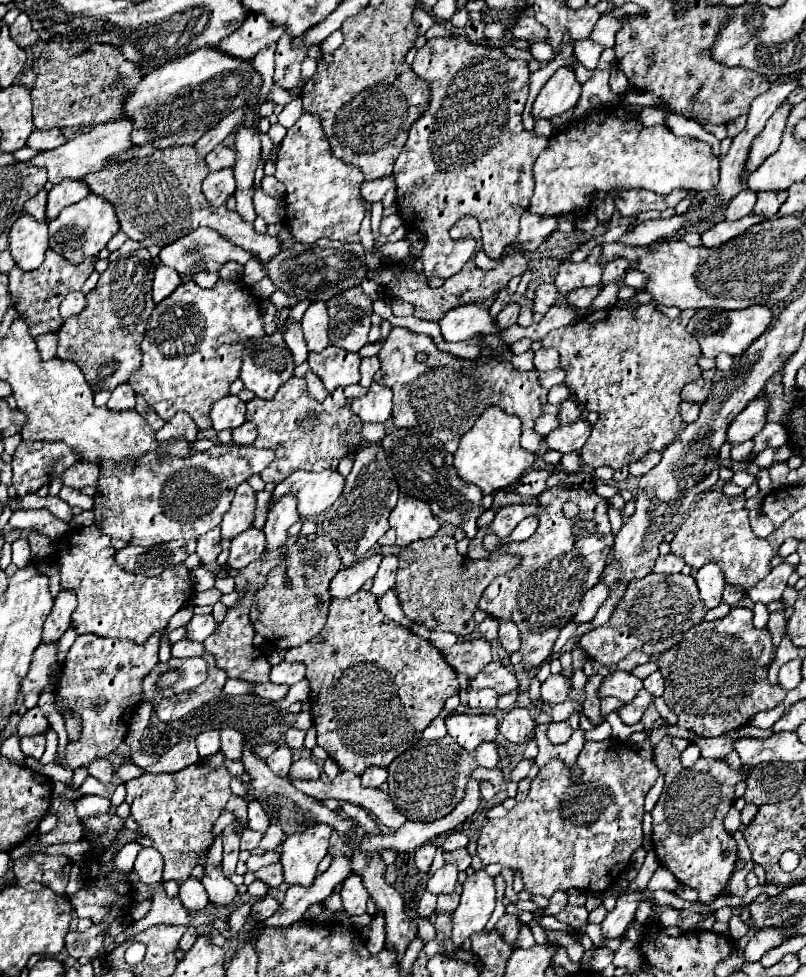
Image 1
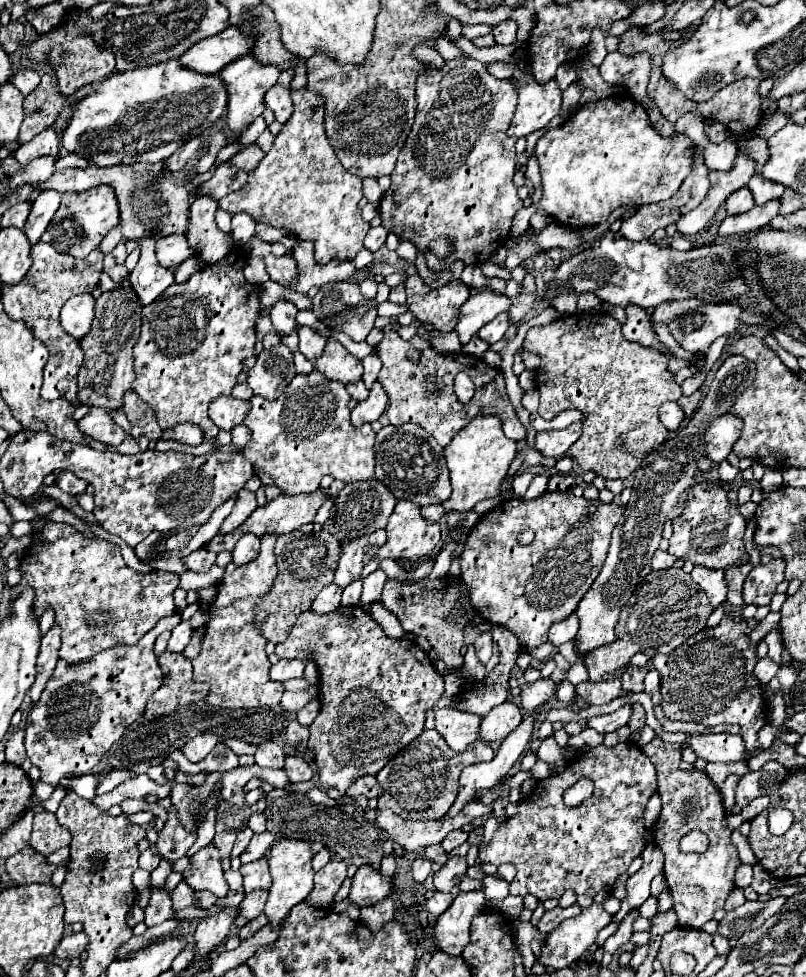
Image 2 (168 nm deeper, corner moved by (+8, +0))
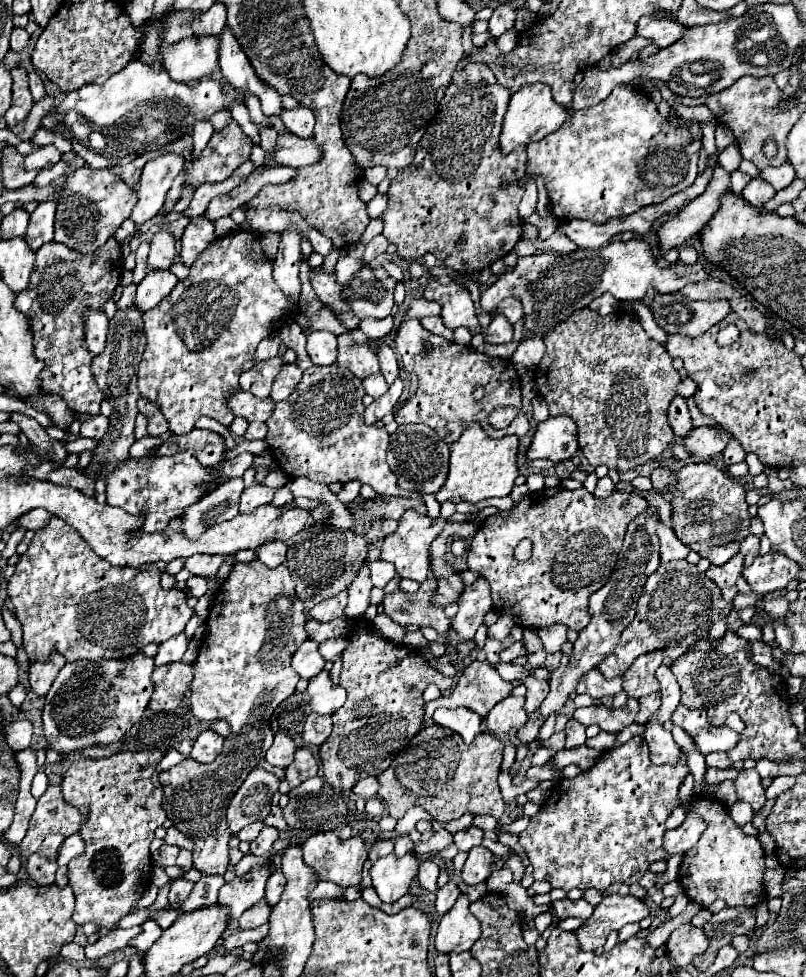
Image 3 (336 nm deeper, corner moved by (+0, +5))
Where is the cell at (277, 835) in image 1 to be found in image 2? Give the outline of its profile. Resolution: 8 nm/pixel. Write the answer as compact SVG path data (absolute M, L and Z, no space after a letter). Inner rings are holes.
M265 831L265 833L259 833L259 835L253 835L249 847L243 851L241 855L241 863L251 863L251 861L257 861L259 857L263 857L271 845L275 843L275 835Z

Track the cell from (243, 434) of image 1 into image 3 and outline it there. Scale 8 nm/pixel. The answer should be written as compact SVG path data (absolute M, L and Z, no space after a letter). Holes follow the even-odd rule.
M251 422L247 432L245 432L245 438L247 440L257 440L257 438L265 438L267 434L267 426L263 422Z

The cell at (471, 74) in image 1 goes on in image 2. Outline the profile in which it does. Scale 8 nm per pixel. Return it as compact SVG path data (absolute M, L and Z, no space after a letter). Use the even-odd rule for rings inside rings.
M453 59L447 61L443 69L419 75L417 103L411 135L399 153L395 171L391 173L393 183L379 203L381 225L389 233L395 233L399 241L411 241L419 251L426 251L427 266L432 271L445 270L454 261L481 265L491 259L489 255L505 245L511 221L523 207L517 187L513 185L517 163L515 139L507 137L507 127L517 105L515 83L491 77L481 61ZM441 235L449 235L455 241L455 253L445 259L437 259L429 249L431 241Z

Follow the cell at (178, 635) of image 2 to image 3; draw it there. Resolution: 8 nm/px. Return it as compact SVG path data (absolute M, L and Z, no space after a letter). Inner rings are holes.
M185 632L169 638L169 642L163 642L159 646L159 652L155 656L155 666L161 666L165 662L177 662L177 660L181 660L185 650L187 650L187 646L189 646L189 638L187 638Z

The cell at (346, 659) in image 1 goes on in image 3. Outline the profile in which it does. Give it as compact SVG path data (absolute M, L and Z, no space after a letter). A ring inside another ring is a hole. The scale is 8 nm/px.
M365 618L351 620L351 628L349 628L347 636L349 636L349 646L341 654L343 668L341 668L341 682L339 682L347 690L347 702L337 712L331 714L333 732L319 748L323 776L333 788L339 788L339 790L351 790L361 778L379 776L383 770L387 770L391 766L393 758L423 728L423 718L425 718L423 690L429 684L435 684L441 692L445 692L453 686L453 680L443 676L437 668L433 668L423 658L423 652L419 648L393 644L391 640L383 638L373 628L373 624Z

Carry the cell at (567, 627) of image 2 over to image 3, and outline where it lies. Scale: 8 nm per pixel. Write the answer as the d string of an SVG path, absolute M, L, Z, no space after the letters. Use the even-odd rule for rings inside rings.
M551 626L545 630L539 630L539 638L545 646L545 652L557 652L561 650L561 646L567 642L567 628L565 626Z

